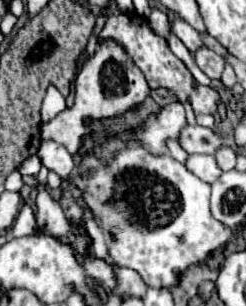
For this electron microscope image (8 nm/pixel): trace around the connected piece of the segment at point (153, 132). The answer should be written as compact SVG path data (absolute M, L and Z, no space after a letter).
M181 102L177 104L169 104L165 106L159 114L149 116L149 120L145 122L143 130L139 134L135 134L137 140L143 142L143 146L153 152L153 154L165 154L165 140L173 138L177 140L179 130L187 124L185 120L185 108Z

